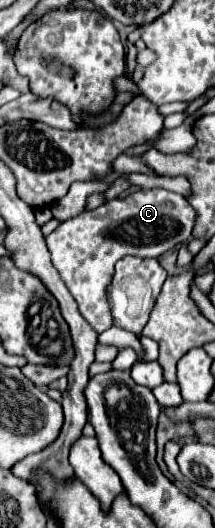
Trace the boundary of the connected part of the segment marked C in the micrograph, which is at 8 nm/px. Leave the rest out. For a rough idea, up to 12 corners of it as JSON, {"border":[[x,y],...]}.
{"border":[[141,188],[45,236],[53,266],[97,334],[127,254],[189,240],[181,194]]}

